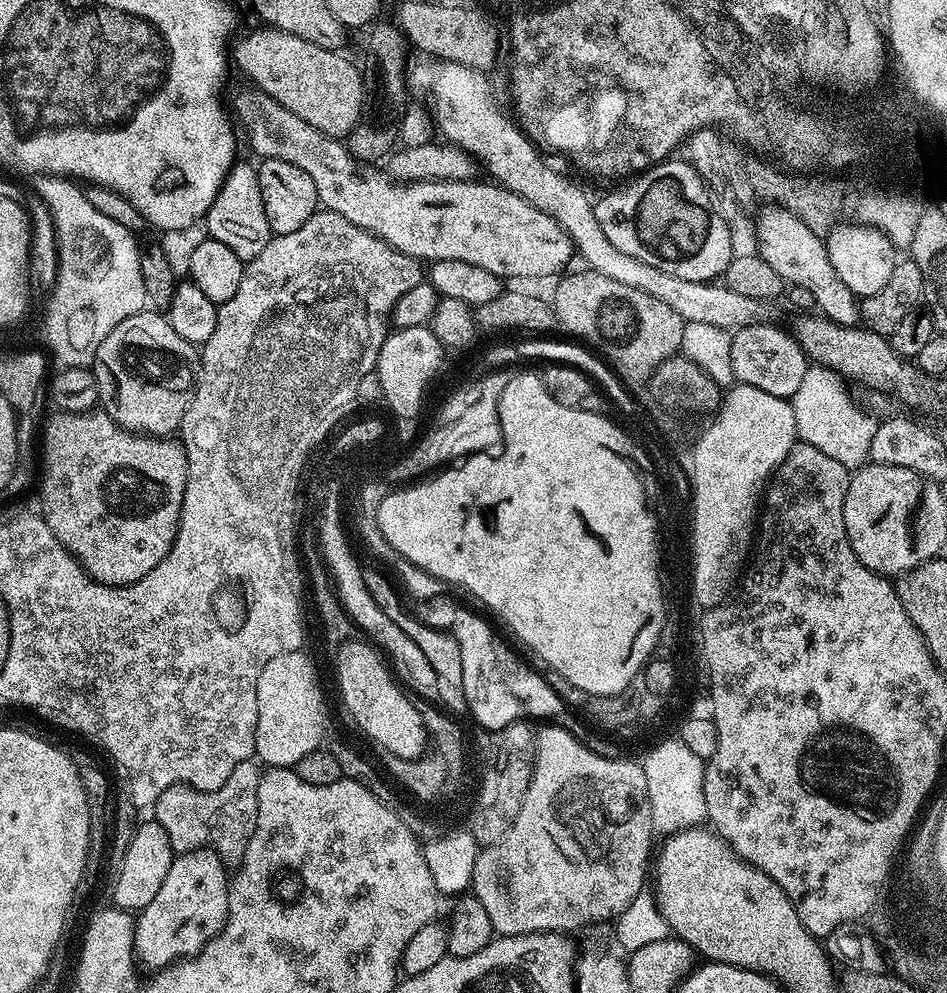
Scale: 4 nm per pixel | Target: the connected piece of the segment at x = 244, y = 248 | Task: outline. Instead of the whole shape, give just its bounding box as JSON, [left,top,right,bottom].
[206,162,270,262]

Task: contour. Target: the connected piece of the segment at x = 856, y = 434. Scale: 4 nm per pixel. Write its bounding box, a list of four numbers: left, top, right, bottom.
[790,366,877,470]

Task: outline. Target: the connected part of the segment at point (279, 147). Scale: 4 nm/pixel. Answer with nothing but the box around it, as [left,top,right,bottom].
[235,86,574,278]

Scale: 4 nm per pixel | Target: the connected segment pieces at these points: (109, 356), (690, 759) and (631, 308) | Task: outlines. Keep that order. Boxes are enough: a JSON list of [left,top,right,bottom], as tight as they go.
[[94,310,197,437],[642,738,708,834],[550,270,686,385]]

